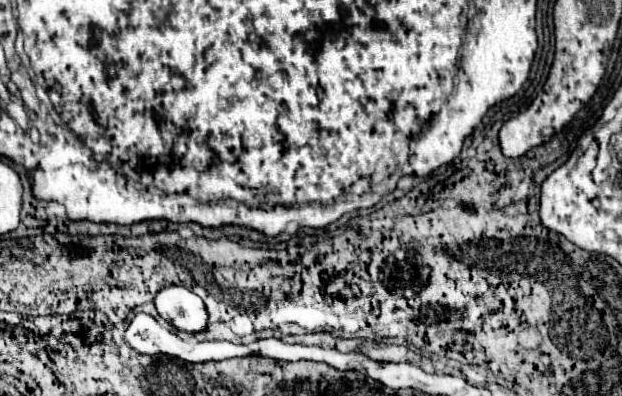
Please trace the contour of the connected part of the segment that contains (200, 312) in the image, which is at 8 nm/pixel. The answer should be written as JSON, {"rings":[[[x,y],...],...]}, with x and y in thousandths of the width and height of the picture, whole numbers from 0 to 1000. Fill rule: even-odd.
{"rings":[[[265,722],[249,747],[249,778],[259,803],[294,838],[323,838],[333,813],[326,758],[297,722]]]}

